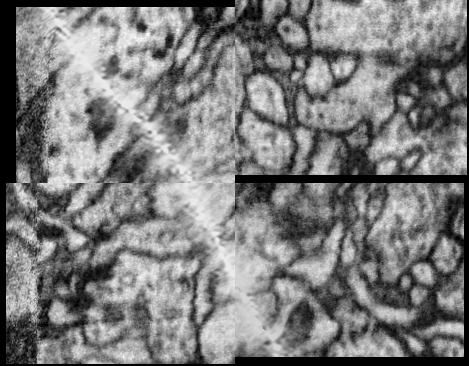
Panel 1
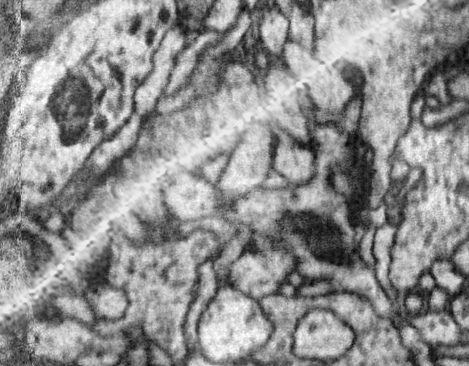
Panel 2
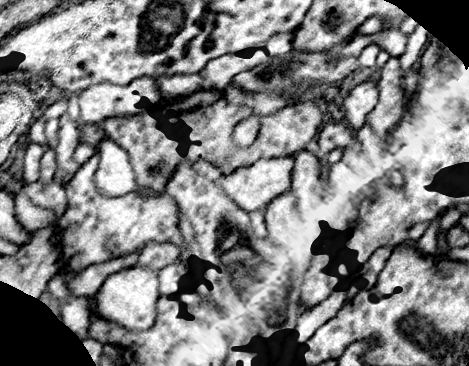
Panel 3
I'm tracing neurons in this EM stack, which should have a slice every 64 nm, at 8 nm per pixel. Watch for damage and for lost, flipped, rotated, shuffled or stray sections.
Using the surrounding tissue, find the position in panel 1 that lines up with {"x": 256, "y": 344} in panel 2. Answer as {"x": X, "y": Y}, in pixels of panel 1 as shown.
{"x": 250, "y": 344}

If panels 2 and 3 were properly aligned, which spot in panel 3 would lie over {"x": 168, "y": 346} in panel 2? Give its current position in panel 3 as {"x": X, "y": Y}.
{"x": 65, "y": 275}

